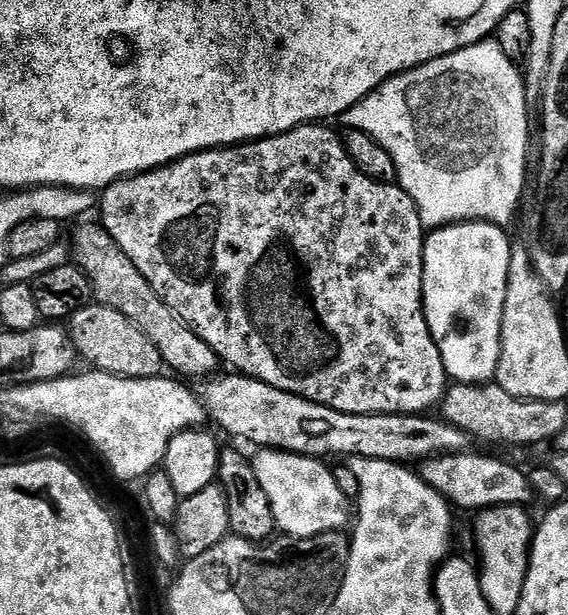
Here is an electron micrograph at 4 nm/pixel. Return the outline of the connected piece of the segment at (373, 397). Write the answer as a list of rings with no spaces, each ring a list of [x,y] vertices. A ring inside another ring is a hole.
[[[323,123],[299,125],[293,131],[277,137],[225,149],[207,149],[204,153],[183,157],[172,165],[152,169],[150,173],[139,173],[136,177],[118,181],[116,185],[102,190],[101,224],[129,255],[129,259],[133,259],[141,275],[145,275],[164,303],[198,330],[201,339],[205,339],[205,343],[209,343],[226,364],[228,361],[235,368],[232,370],[255,377],[286,393],[308,397],[310,401],[353,415],[426,414],[434,405],[435,408],[442,406],[449,388],[449,378],[425,316],[425,218],[415,206],[415,200],[398,184],[376,181],[363,172],[347,152],[344,138],[327,128],[331,127]]]

